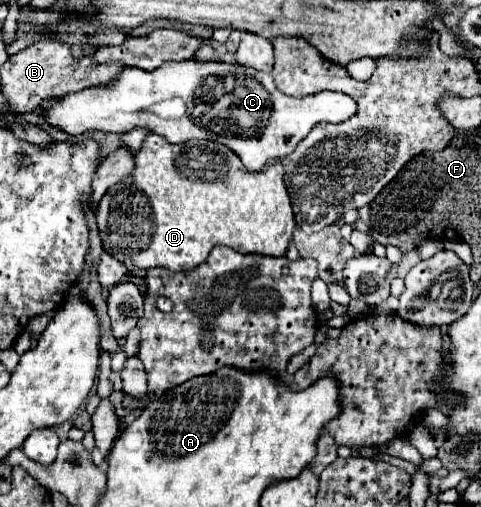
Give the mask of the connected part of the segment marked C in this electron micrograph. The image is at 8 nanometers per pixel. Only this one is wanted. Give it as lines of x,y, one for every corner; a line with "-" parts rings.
194,60
186,62
164,62
156,70
124,68
124,72
110,84
88,88
78,94
68,94
56,106
44,112
46,122
68,132
70,136
80,136
92,130
102,132
128,132
132,128
146,128
154,134
162,134
168,142
180,144
186,140
214,140
234,150
248,170
260,170
260,166
270,158
288,156
296,150
298,142
308,136
308,132
320,122
344,122
356,114
356,102
342,92
322,91
306,98
290,98
280,94
274,86
270,74
258,70
248,70
236,62
206,62
198,64

